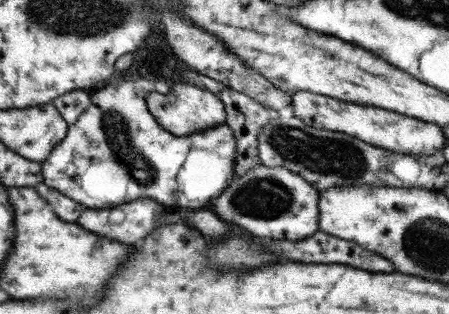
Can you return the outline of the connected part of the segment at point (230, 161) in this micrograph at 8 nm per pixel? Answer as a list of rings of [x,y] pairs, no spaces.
[[[137,76],[139,80],[123,80],[123,82],[113,82],[105,84],[89,95],[88,107],[77,117],[75,123],[68,126],[65,136],[57,146],[49,153],[49,156],[40,163],[42,183],[49,188],[57,190],[67,198],[80,204],[81,208],[113,208],[127,202],[133,202],[138,198],[151,198],[159,204],[165,204],[168,208],[199,208],[207,202],[203,200],[189,200],[183,197],[183,194],[177,190],[177,170],[191,148],[205,148],[209,151],[215,151],[220,157],[218,166],[223,174],[221,178],[215,180],[215,192],[219,194],[225,189],[225,180],[232,179],[234,176],[234,164],[236,155],[236,138],[234,134],[223,124],[217,126],[217,134],[201,134],[201,138],[189,138],[182,136],[173,136],[167,132],[163,126],[159,126],[153,115],[148,111],[146,105],[146,96],[149,92],[158,92],[167,94],[169,85],[162,81],[149,81]]]

